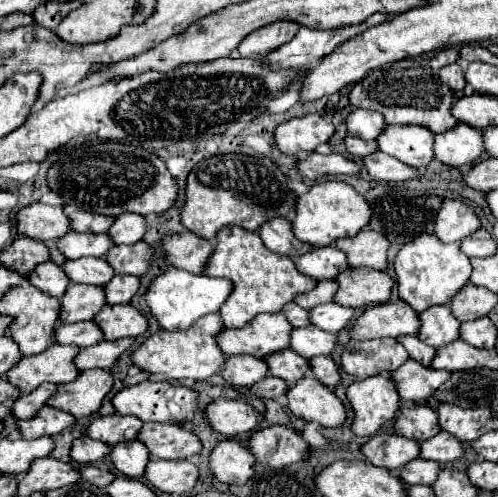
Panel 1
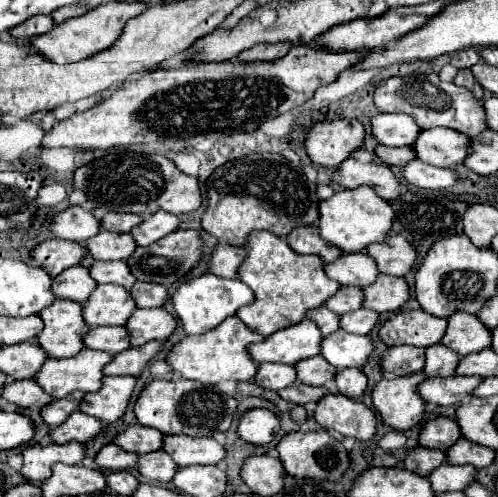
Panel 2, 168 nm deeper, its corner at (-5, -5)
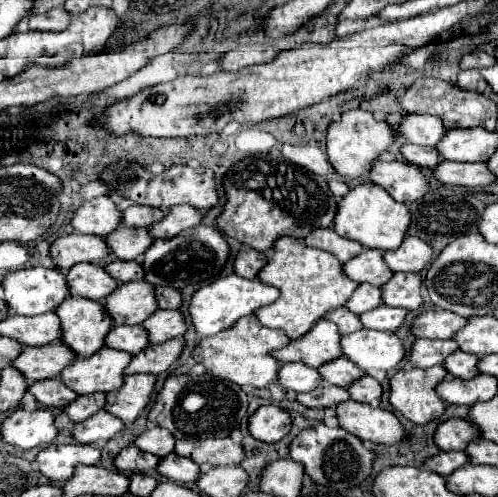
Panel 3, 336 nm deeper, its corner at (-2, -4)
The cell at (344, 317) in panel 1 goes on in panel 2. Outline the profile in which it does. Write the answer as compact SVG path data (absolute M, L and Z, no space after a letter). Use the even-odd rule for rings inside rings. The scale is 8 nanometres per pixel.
M358 309L358 311L352 311L352 313L346 313L342 315L340 319L340 327L348 333L358 333L358 335L368 335L380 321L380 313L376 311L370 311L370 309Z

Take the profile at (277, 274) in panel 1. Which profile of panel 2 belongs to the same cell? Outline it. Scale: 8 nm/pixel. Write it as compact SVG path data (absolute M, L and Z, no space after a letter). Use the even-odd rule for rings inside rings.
M254 231L246 243L248 257L240 265L240 281L244 281L256 295L256 301L242 307L236 315L256 333L268 337L280 329L300 323L310 309L326 303L340 283L328 279L324 273L324 259L320 255L300 255L292 251L284 237L276 237L268 231Z

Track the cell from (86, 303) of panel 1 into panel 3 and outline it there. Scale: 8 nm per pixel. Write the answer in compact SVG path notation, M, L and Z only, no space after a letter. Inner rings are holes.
M127 282L103 300L105 312L115 324L141 324L157 310L153 286L147 282Z

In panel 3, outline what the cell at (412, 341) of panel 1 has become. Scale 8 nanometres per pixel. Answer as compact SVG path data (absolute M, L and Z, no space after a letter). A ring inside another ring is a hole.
M455 350L453 354L449 354L449 358L445 358L445 370L455 376L455 378L473 378L477 372L477 356L475 354L467 354L461 350Z

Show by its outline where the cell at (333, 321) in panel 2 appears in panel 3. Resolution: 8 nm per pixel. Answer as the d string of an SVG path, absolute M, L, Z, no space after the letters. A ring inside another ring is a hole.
M335 308L331 310L329 314L325 314L323 318L331 320L331 322L337 322L337 328L339 328L339 334L345 336L345 334L351 334L351 332L357 332L361 330L361 322L359 322L359 316L357 314L351 314L347 308Z

